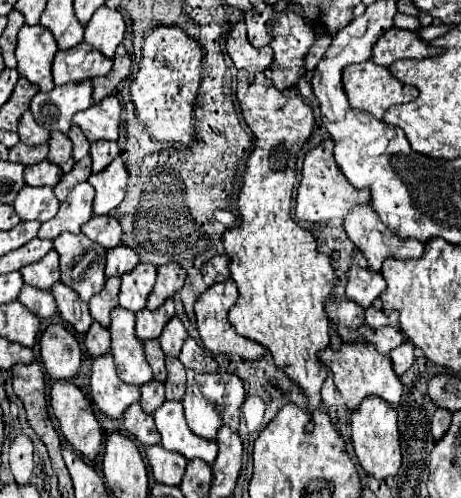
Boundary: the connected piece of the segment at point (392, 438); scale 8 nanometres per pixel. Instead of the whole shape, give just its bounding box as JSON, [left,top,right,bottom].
[351,396,403,480]

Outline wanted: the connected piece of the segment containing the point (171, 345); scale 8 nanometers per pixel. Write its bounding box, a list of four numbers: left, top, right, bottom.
[159,316,189,356]

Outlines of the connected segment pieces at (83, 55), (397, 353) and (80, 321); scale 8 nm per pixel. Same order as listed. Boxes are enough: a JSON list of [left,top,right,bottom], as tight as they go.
[[53,42,113,86],[389,340,415,376],[51,282,93,334]]

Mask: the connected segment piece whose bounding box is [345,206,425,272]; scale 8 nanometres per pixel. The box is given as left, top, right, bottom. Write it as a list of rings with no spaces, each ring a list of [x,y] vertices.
[[[357,206],[345,218],[345,230],[349,240],[363,252],[369,268],[381,272],[387,258],[417,260],[423,256],[425,246],[413,238],[399,240],[387,226],[377,218],[371,206]]]

